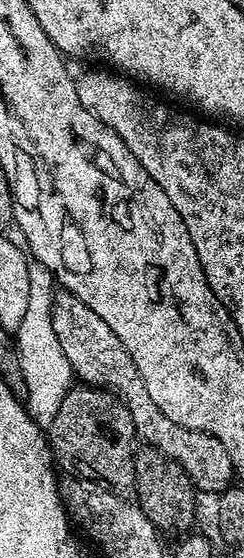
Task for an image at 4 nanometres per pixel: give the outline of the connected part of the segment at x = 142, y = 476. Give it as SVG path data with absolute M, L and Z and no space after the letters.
M142 445L134 453L134 490L138 507L159 532L182 531L186 533L195 526L192 509L192 485L180 464L160 449Z

